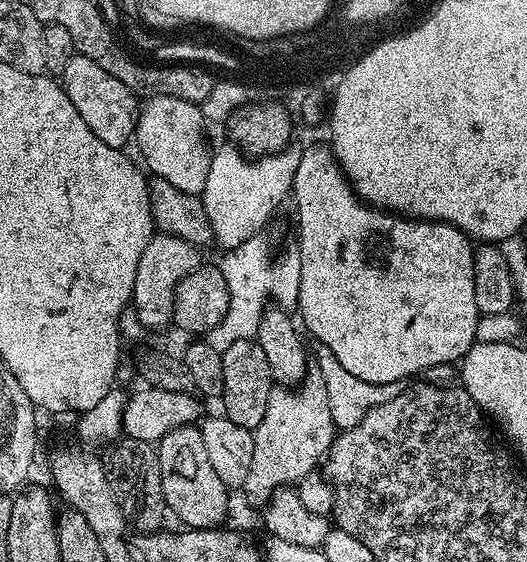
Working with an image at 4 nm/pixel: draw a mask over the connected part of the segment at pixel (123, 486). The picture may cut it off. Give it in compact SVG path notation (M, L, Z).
M125 435L109 442L105 446L106 454L100 460L108 475L108 487L116 495L116 503L124 511L131 530L140 533L157 533L168 518L166 500L160 479L160 459L157 448L151 442L132 439Z

